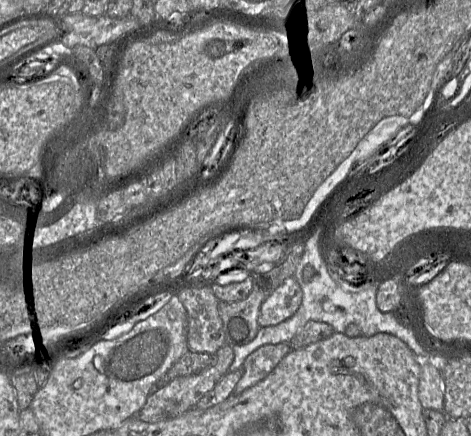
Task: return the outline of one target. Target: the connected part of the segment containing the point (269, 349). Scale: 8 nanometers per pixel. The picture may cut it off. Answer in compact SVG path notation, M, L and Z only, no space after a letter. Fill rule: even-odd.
M290 342L266 344L248 355L243 363L243 375L233 394L240 394L262 381L291 350Z

